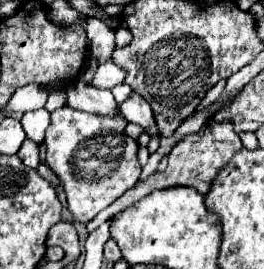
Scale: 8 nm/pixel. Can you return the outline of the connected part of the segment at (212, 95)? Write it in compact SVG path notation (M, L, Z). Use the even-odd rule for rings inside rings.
M226 79L219 81L214 87L212 87L202 99L201 103L197 106L196 111L201 111L207 108L210 104L214 103L223 92L226 85Z

